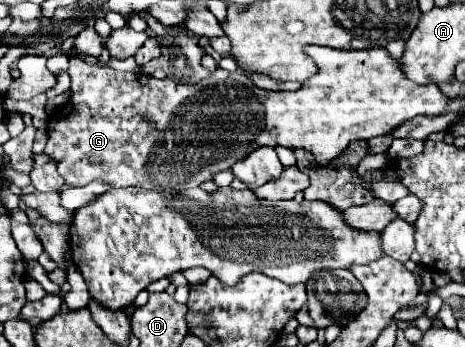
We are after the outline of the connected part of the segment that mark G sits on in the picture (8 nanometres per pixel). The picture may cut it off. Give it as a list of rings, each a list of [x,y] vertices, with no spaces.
[[[307,45],[304,52],[309,54],[315,64],[319,66],[317,76],[309,78],[297,92],[271,92],[271,90],[263,90],[253,86],[253,82],[245,76],[245,74],[229,74],[227,76],[227,86],[225,84],[177,84],[169,78],[165,80],[157,80],[149,74],[143,72],[117,72],[113,68],[99,68],[99,66],[91,66],[87,64],[83,58],[73,58],[69,56],[69,76],[71,76],[71,98],[67,102],[67,108],[57,108],[57,112],[53,112],[49,116],[47,122],[47,134],[49,134],[49,142],[45,146],[45,152],[57,160],[59,164],[59,172],[65,178],[67,184],[73,186],[85,186],[97,178],[109,182],[115,188],[123,188],[123,186],[139,186],[145,190],[161,190],[161,188],[169,188],[169,190],[185,190],[189,186],[199,186],[205,180],[211,180],[211,176],[223,168],[231,168],[237,160],[245,158],[249,152],[253,152],[257,146],[285,146],[285,148],[305,148],[309,152],[315,154],[317,164],[327,166],[333,158],[339,156],[339,152],[343,152],[347,148],[349,142],[353,140],[369,140],[375,136],[383,136],[387,132],[391,132],[393,128],[397,128],[399,124],[415,118],[415,116],[441,116],[447,112],[447,104],[449,98],[441,94],[437,84],[415,84],[413,80],[409,80],[403,72],[403,66],[397,58],[393,58],[387,48],[367,48],[367,50],[335,50],[335,48]]]

